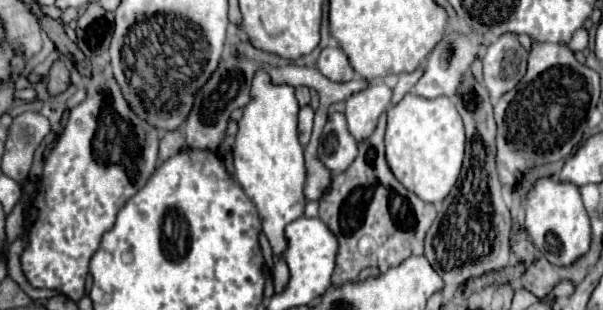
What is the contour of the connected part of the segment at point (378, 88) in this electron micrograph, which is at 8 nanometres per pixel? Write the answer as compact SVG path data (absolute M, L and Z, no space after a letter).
M368 82L366 88L354 92L346 100L348 130L356 140L368 138L376 128L380 114L390 106L392 88L384 82Z

